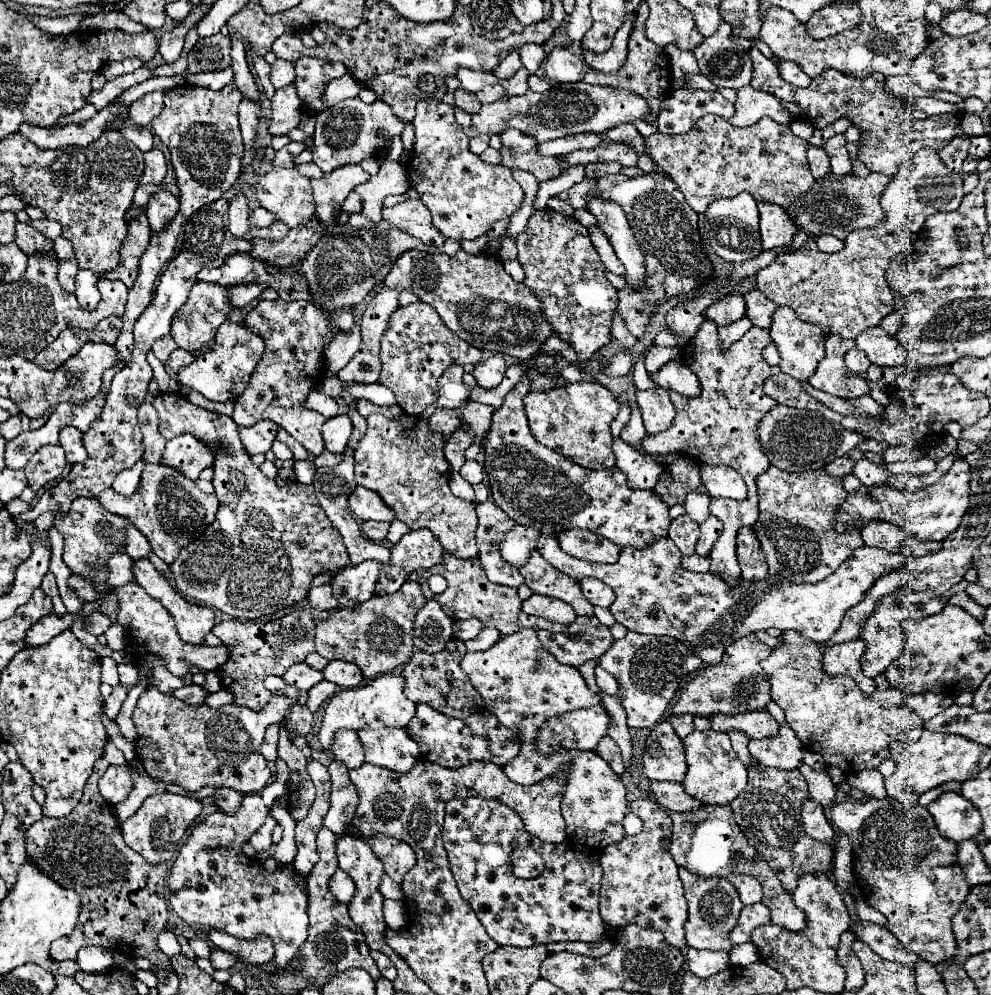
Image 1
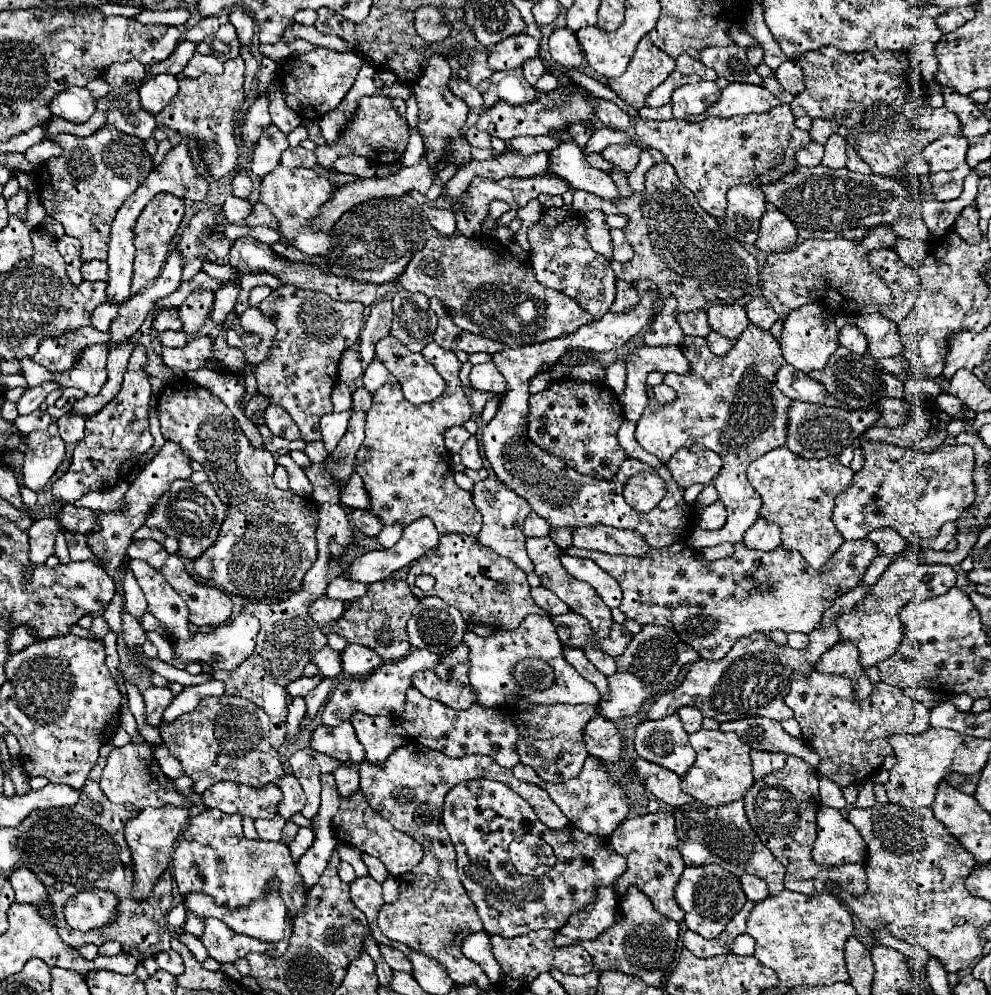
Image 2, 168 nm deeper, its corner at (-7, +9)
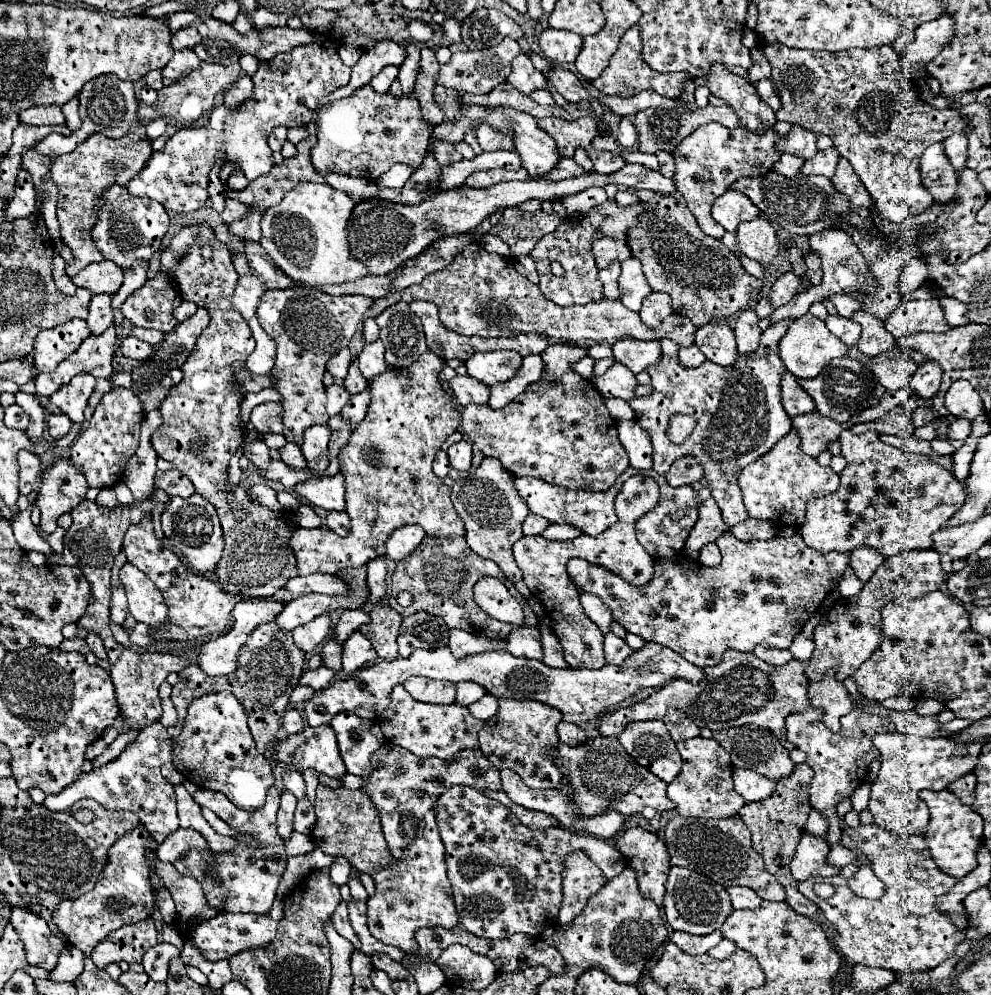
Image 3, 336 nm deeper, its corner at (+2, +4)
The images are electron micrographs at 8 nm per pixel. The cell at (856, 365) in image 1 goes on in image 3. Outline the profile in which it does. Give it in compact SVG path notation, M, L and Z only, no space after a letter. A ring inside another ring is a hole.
M828 315L826 319L826 327L832 335L836 335L842 343L846 343L848 347L850 345L856 345L858 343L858 337L860 337L860 325L852 319L846 319L846 317L840 317L840 315Z

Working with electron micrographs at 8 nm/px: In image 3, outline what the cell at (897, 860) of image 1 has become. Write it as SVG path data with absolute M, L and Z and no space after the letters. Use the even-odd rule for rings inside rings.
M860 825L854 829L844 827L840 841L846 849L858 855L860 863L868 863L874 875L886 885L886 893L876 901L856 897L846 881L856 873L858 865L842 867L836 877L814 877L800 883L802 895L816 903L824 917L836 927L832 945L842 955L842 971L850 973L856 963L862 963L870 967L886 967L896 973L908 973L928 971L946 961L966 939L966 931L958 931L952 921L936 909L936 899L954 887L956 881L934 865L926 839L920 835L896 837L878 825ZM818 883L830 883L834 895L826 899L818 897L814 893Z

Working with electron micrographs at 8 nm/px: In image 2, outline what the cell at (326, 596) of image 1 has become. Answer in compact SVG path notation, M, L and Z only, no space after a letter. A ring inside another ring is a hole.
M323 594L311 604L309 612L319 626L327 626L327 622L333 622L343 614L343 602L331 600L327 594Z

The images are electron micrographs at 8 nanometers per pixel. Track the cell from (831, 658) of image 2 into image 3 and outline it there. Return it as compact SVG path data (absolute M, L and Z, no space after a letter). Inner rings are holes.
M828 671L822 681L810 683L808 699L814 709L822 711L822 723L834 733L840 731L840 717L854 709L844 683L836 681L832 671Z

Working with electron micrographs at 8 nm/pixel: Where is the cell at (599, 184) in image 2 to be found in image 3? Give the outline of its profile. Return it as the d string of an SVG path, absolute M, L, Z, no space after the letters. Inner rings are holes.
M460 105L460 113L464 117L470 117L472 121L478 121L478 123L490 125L494 129L500 129L500 133L510 133L510 137L514 137L514 149L522 157L522 167L526 167L526 171L530 173L532 179L540 179L560 159L554 139L548 137L542 129L538 129L536 119L526 115L526 113L518 113L516 109L486 109L486 107L476 107L476 105L470 105L470 107Z

